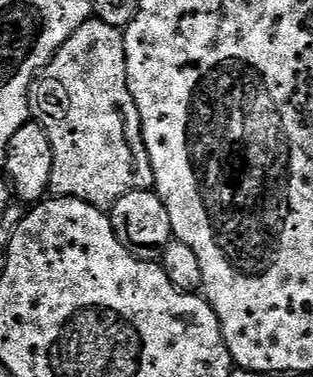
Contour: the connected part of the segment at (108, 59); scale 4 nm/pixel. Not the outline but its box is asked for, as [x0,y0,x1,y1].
[30,18,154,210]

